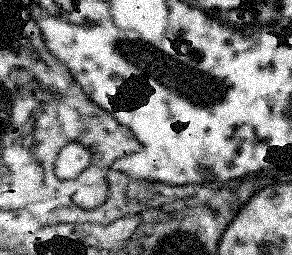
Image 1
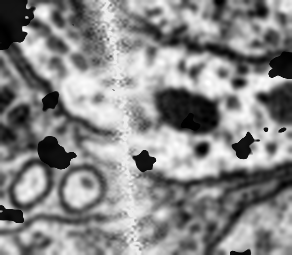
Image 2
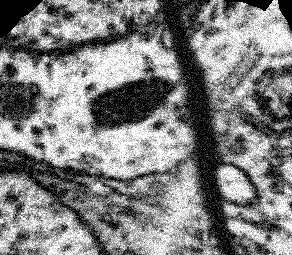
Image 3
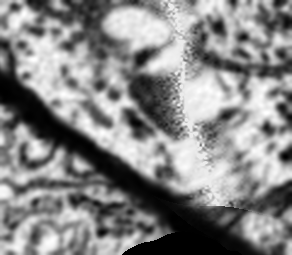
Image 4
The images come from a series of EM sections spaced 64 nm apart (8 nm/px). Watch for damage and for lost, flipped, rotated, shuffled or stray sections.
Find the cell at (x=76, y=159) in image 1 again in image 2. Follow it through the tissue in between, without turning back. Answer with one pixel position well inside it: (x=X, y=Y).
(x=31, y=183)

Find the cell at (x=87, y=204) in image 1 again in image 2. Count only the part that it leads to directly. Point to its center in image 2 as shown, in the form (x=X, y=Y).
(x=80, y=189)

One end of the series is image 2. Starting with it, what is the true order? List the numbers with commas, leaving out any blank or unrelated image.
2, 3, 4, 1

